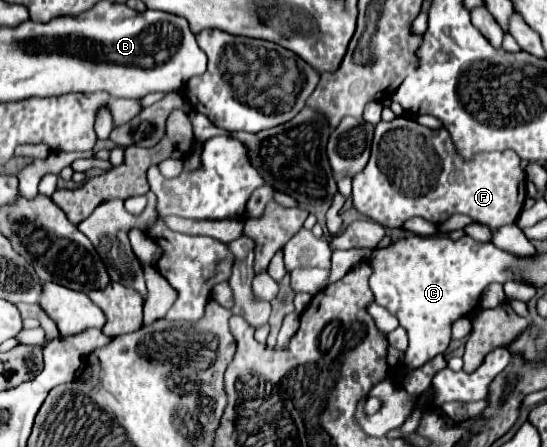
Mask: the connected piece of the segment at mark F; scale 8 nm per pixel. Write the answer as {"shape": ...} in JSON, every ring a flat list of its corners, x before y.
{"shape":[[399,116,391,122,379,122,375,126,375,138,371,146,371,158,365,166,363,172,353,176,353,192,351,192,351,202,357,212,363,216,377,220,379,224,387,228,399,228,405,220,419,216,425,218,427,222,441,224,445,222,451,214,467,214,475,222,485,224,489,228,499,228,505,224,513,224,519,218,519,212,523,210,525,202,525,172,519,166,517,154,513,150,503,150,503,152,485,152,477,154,471,160,465,160,451,136,441,128,441,130,431,130,421,124,417,124,413,118]]}

